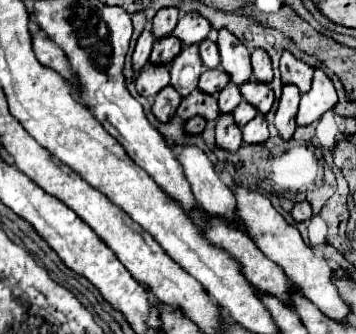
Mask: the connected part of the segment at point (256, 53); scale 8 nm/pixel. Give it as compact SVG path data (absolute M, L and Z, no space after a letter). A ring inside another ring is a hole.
M260 47L252 49L252 69L254 69L254 79L256 81L272 81L272 65L268 59L268 53Z

